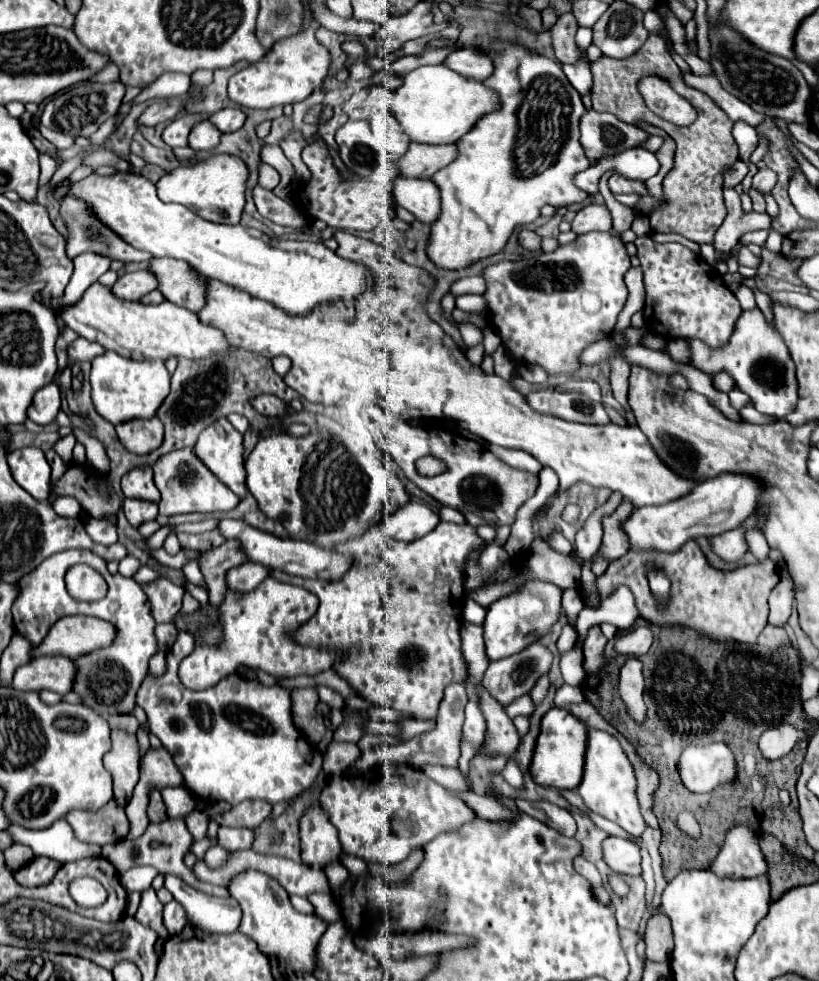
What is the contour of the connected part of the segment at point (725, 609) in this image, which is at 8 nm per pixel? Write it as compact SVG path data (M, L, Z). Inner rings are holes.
M689 540L687 544L683 544L675 554L657 554L657 552L627 552L625 556L611 560L607 572L597 578L597 586L599 586L599 594L601 598L611 596L619 586L627 586L637 602L637 610L639 616L643 620L647 620L649 624L655 626L687 626L693 628L695 632L701 632L701 636L709 636L709 640L717 640L717 642L739 642L739 644L757 644L759 634L763 632L763 628L767 626L767 596L769 592L775 588L775 584L779 582L779 568L775 562L759 562L759 564L747 564L741 566L733 572L719 572L715 568L711 568L703 556L703 552L699 550L699 546ZM647 570L661 570L669 576L673 588L671 588L671 604L665 612L659 612L651 592L649 592L649 582L647 582Z

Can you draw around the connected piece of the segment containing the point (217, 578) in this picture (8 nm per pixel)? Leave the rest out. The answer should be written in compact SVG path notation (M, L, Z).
M225 542L217 548L203 550L199 554L199 566L201 572L209 584L211 590L211 604L219 608L223 604L226 593L225 572L233 566L239 566L247 562L247 556L241 549L239 542Z

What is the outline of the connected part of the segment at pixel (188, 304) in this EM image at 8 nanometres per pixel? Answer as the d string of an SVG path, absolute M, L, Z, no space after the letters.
M151 260L149 272L157 276L157 290L165 300L199 312L205 306L203 276L193 272L183 260Z

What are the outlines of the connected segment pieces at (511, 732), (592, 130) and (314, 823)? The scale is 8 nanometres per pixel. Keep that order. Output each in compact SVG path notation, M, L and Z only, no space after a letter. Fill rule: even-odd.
M477 686L477 696L481 704L481 712L487 722L487 732L483 740L483 754L497 758L497 756L511 756L519 746L519 734L513 726L513 720L507 716L505 708L485 692L485 688Z
M591 108L581 118L581 144L589 160L595 160L601 154L641 146L649 140L649 136L651 134L647 134L643 128L617 120L617 116L611 112L593 112Z
M321 804L305 810L305 814L299 818L299 832L301 858L305 864L323 868L327 862L339 858L341 844L337 838L337 830Z

